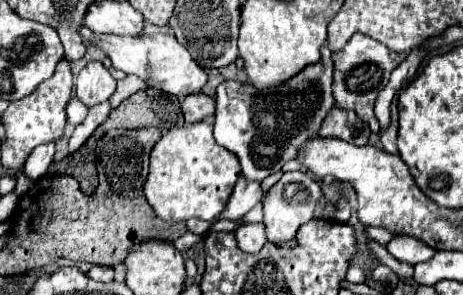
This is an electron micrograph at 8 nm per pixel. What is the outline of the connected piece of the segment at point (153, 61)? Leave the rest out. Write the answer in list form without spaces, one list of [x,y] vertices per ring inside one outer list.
[[[87,27],[79,29],[79,33],[83,39],[95,41],[95,45],[111,57],[113,67],[143,77],[149,83],[149,87],[161,89],[177,97],[185,97],[189,93],[199,93],[207,83],[207,73],[193,61],[187,49],[183,49],[183,45],[179,45],[179,41],[175,41],[171,33],[159,31],[143,37],[95,37],[95,33],[91,33],[91,29]]]

